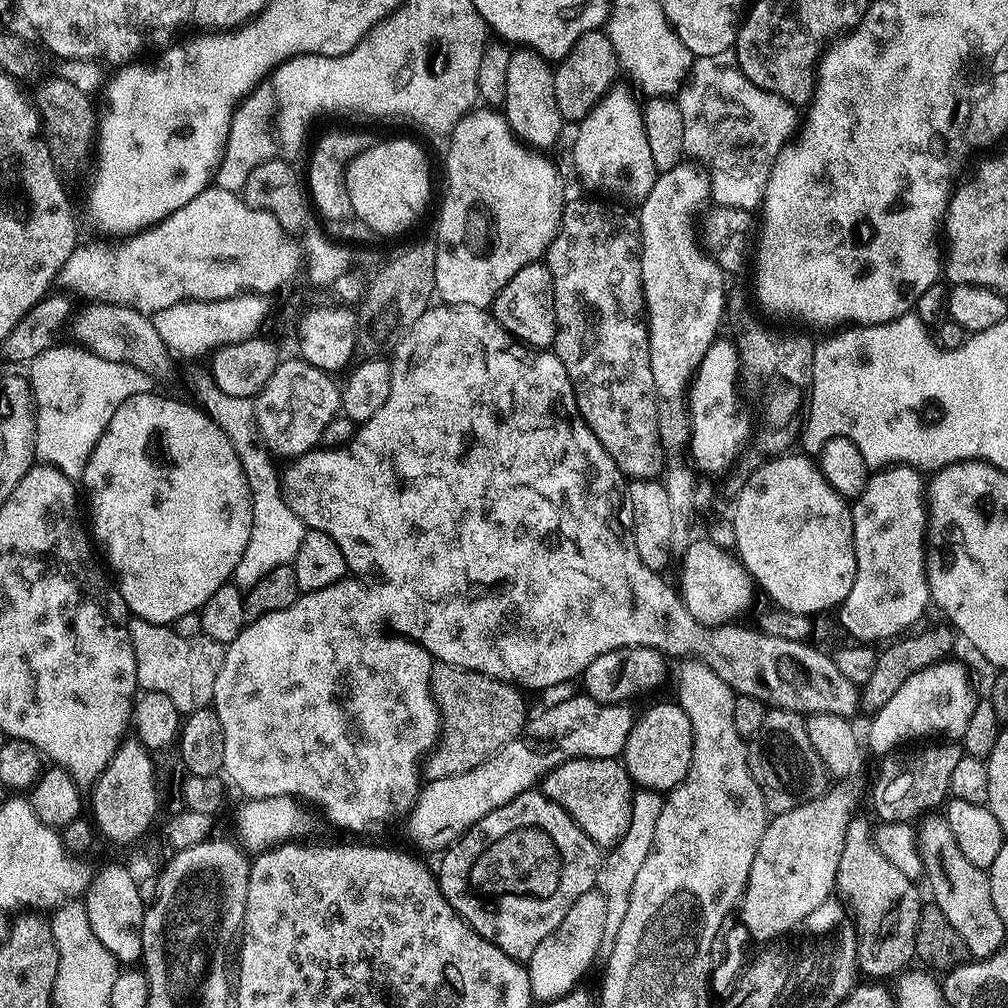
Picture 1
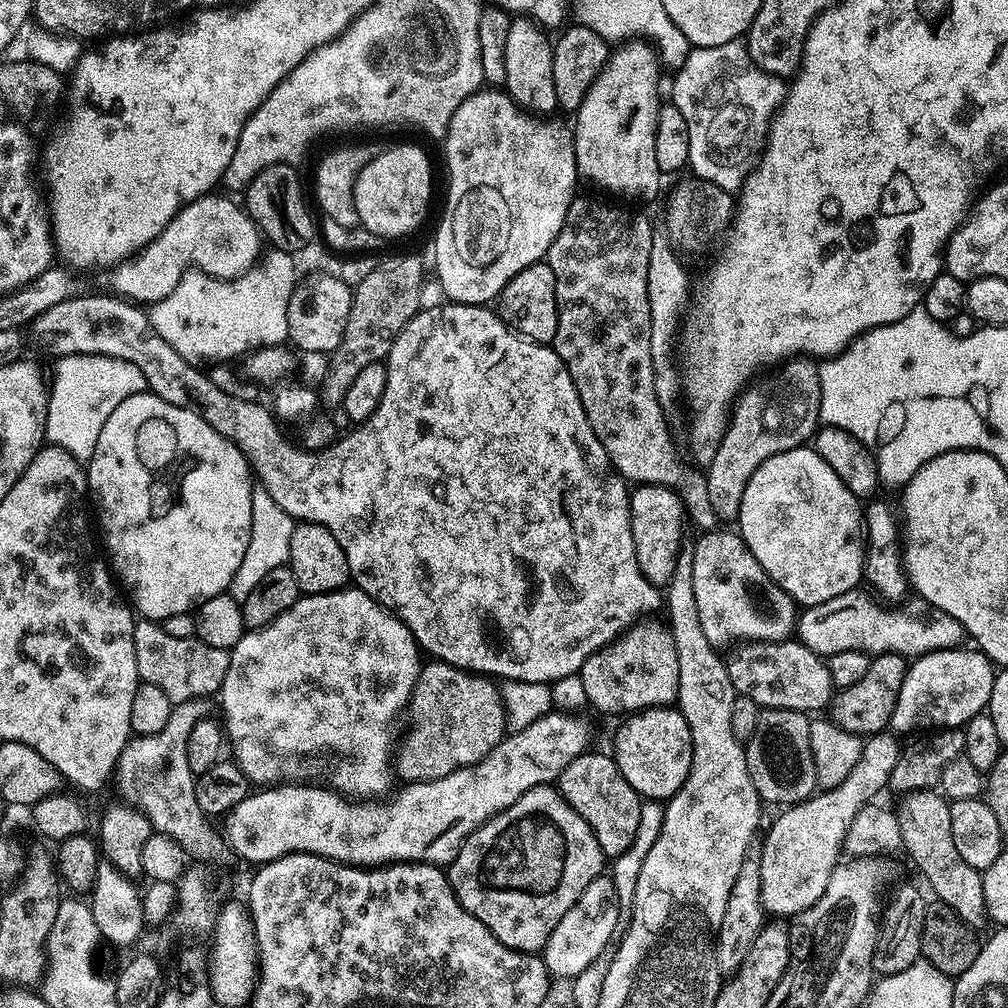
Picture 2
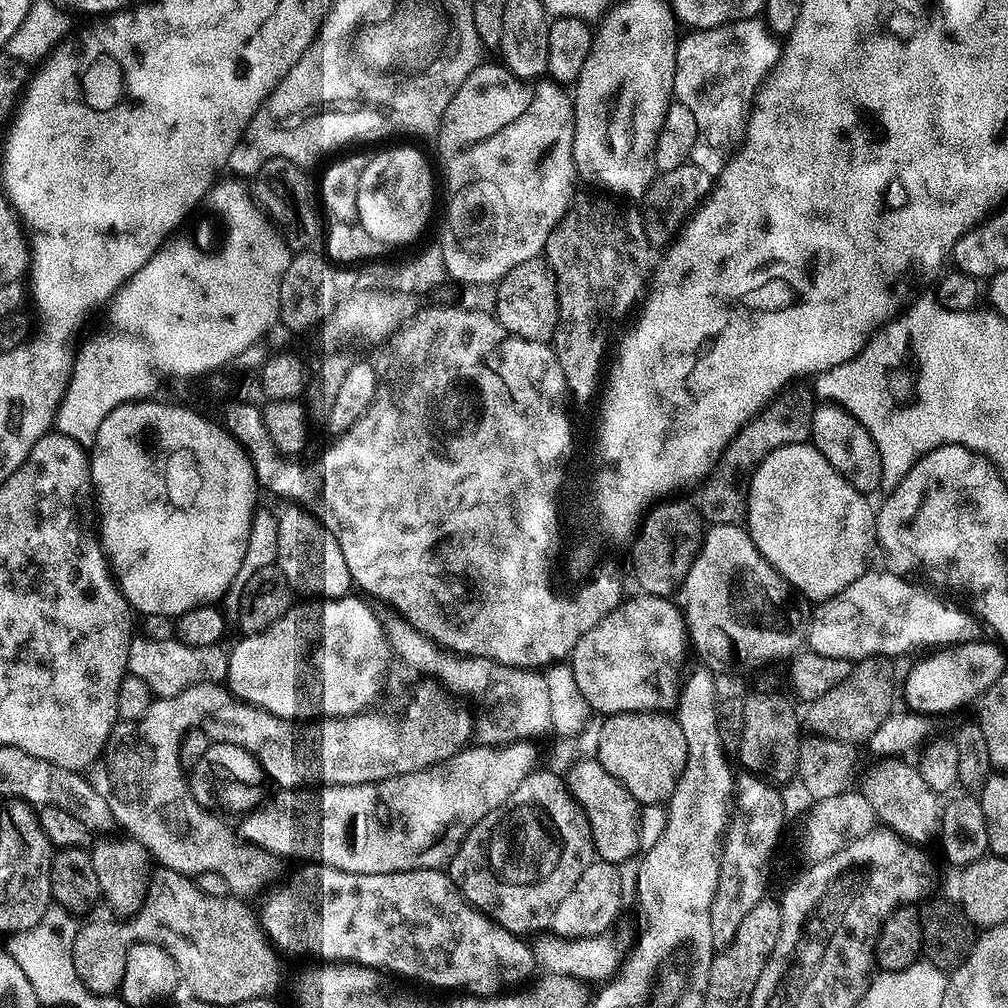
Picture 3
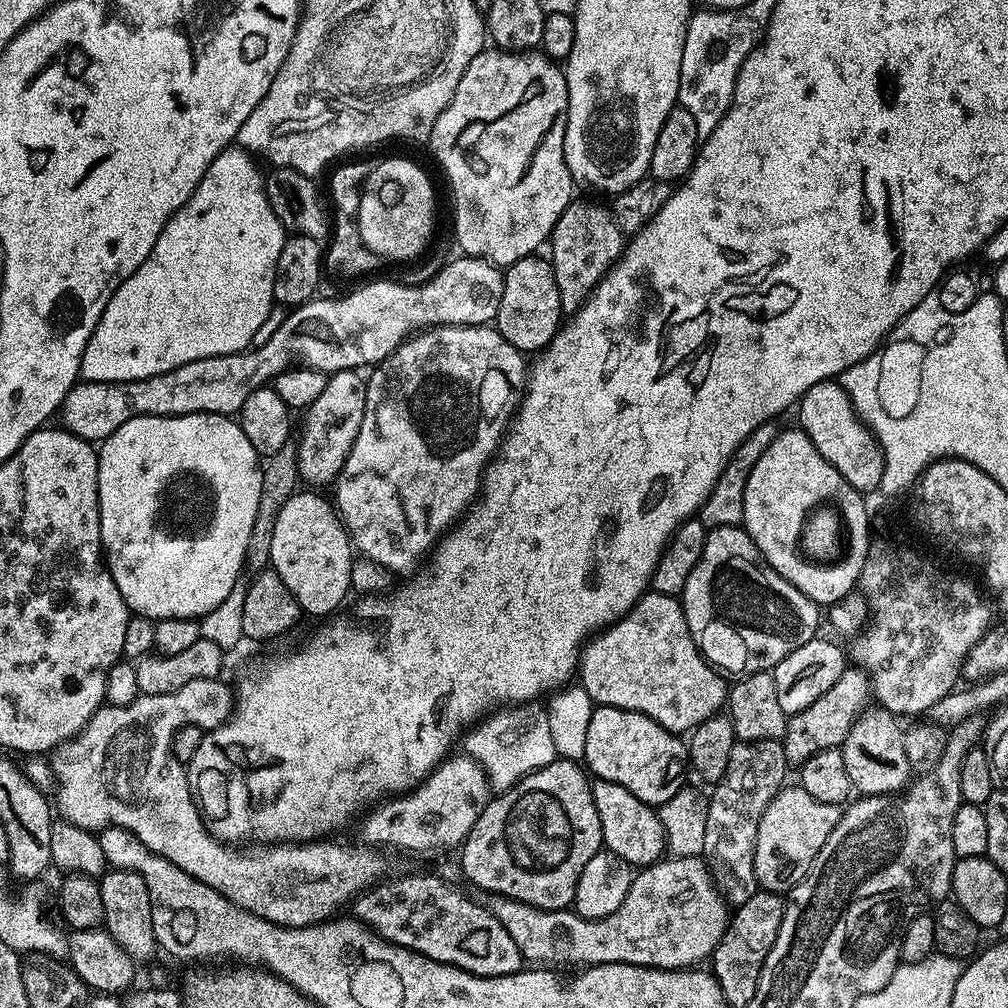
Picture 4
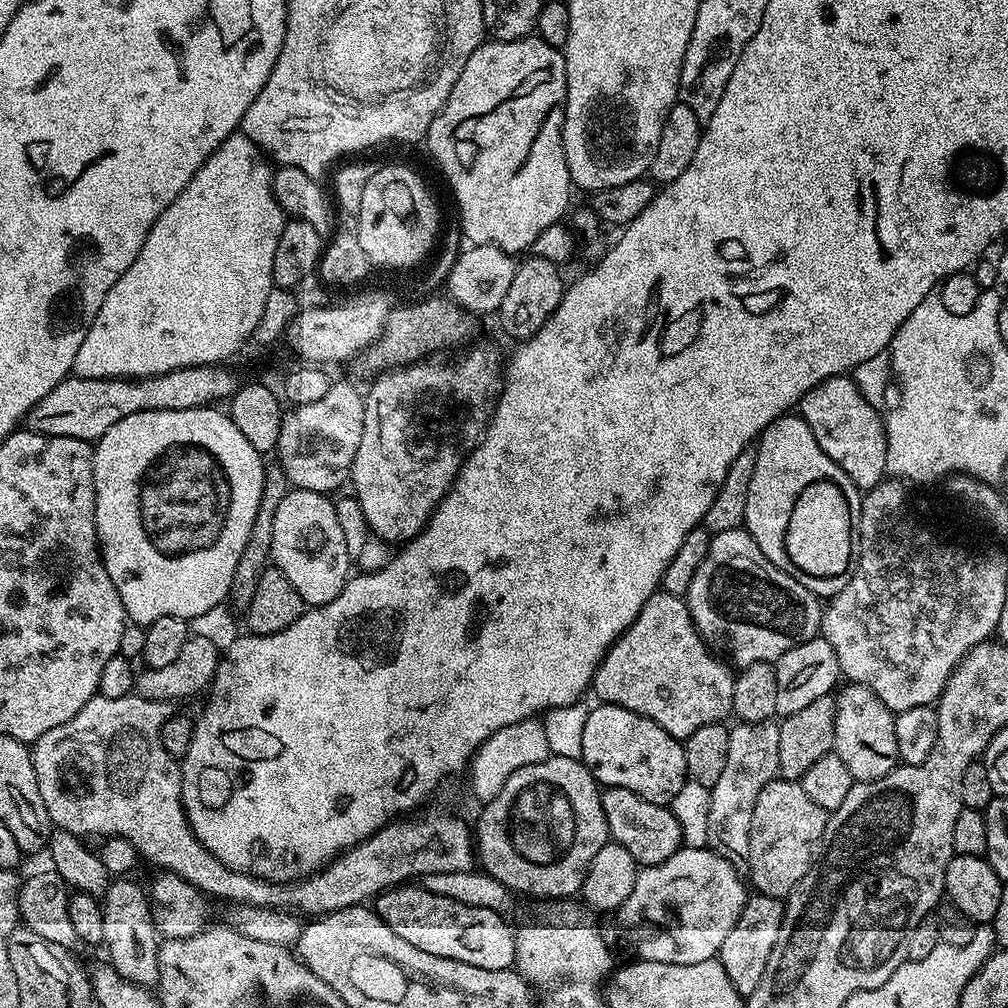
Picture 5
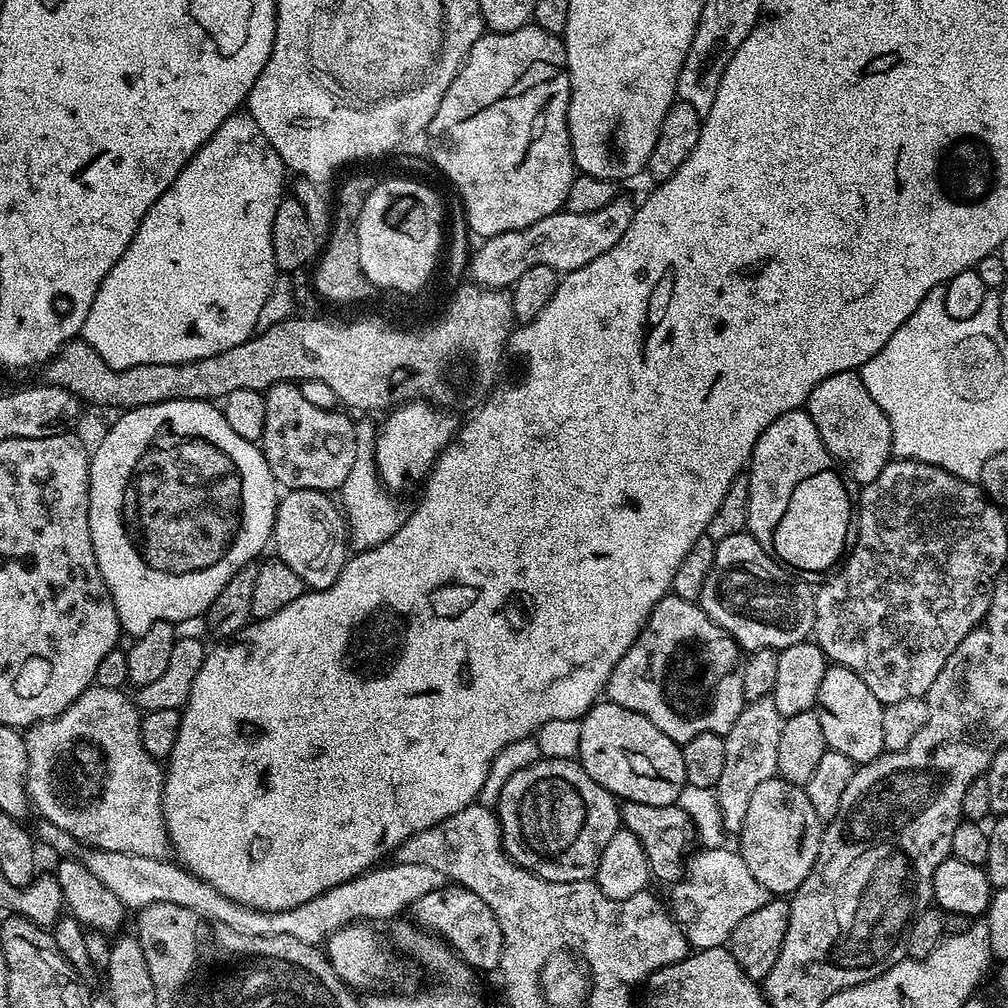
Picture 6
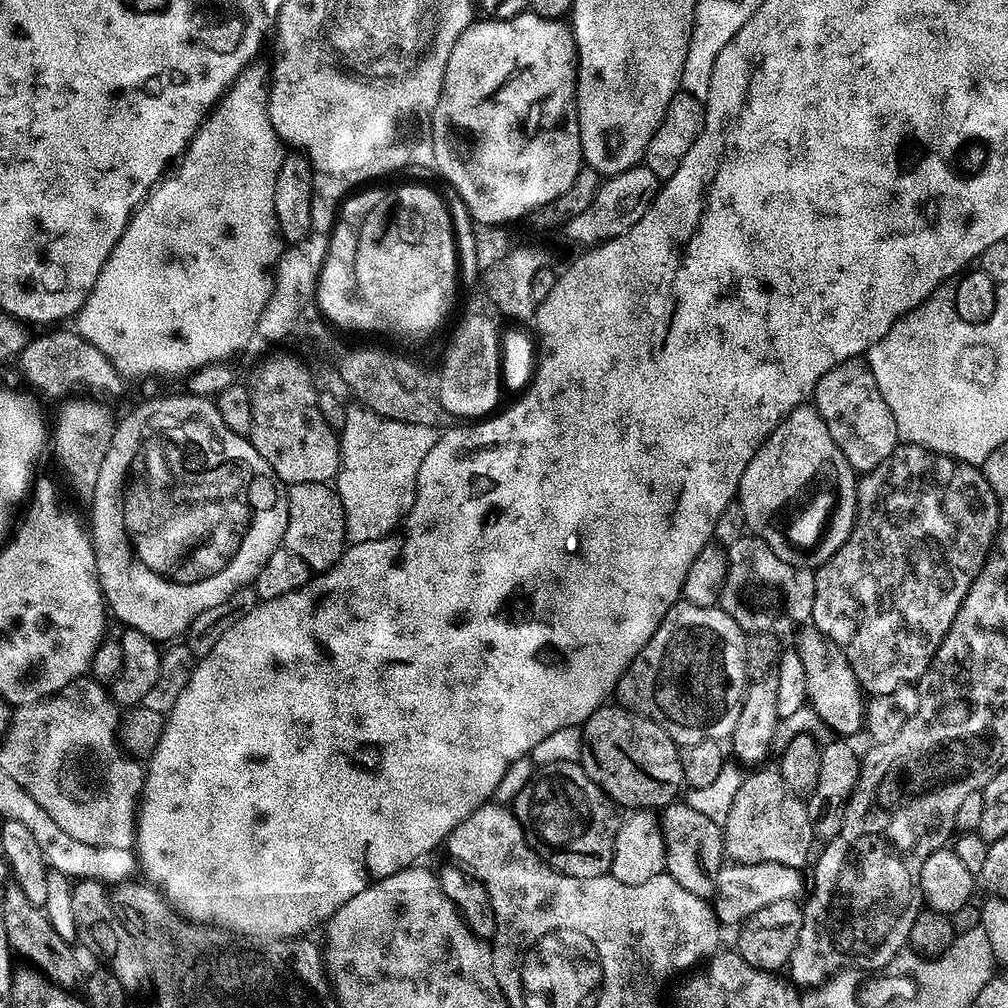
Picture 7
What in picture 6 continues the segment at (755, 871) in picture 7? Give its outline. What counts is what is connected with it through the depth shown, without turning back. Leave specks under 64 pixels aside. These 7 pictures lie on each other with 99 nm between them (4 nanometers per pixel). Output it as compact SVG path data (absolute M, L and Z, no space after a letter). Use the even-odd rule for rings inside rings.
M731 847L705 848L697 851L687 861L683 877L671 885L666 904L681 925L684 936L693 949L723 948L731 941L732 931L746 918L746 914L754 914L770 899L770 893L763 888L746 870L746 862L739 851Z

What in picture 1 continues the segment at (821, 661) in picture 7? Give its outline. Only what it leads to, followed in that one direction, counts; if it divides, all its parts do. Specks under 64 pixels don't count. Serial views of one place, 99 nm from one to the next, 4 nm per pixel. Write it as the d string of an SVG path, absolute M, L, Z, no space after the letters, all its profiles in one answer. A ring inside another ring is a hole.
M928 814L919 824L918 847L922 876L923 879L928 879L928 884L932 887L931 899L936 907L942 910L942 914L946 914L950 926L958 930L962 942L966 942L969 957L984 960L987 956L992 956L998 949L1005 947L1006 925L1002 922L998 910L994 910L994 898L990 894L987 871L974 866L974 862L970 862L970 858L966 858L966 854L958 850L958 842L954 842L947 815Z

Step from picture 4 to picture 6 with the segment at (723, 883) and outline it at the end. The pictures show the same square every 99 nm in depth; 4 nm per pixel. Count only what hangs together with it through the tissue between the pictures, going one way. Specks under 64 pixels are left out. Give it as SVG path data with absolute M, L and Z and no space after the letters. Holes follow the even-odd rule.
M763 696L761 700L745 703L742 714L738 714L738 722L734 722L734 726L724 737L726 766L722 769L722 778L718 778L714 791L718 824L725 833L739 834L754 790L758 790L762 782L777 775L778 738L782 734L784 721L785 717L778 714L778 706L774 706L772 697Z

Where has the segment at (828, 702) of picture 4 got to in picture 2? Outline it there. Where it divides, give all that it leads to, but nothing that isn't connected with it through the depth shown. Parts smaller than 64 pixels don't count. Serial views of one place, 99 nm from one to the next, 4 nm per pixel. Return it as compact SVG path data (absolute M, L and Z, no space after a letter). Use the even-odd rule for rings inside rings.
M882 653L871 657L866 674L862 674L862 678L858 678L858 682L854 682L850 686L839 689L835 693L834 699L830 705L830 719L832 723L837 724L842 730L853 732L855 736L867 738L876 735L877 732L885 731L891 725L892 711L896 705L898 698L898 690L902 690L902 682L904 675L908 672L909 661L898 653Z

